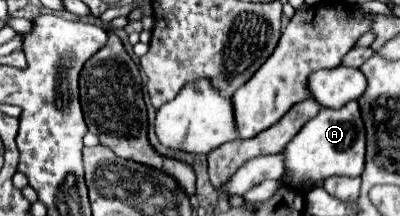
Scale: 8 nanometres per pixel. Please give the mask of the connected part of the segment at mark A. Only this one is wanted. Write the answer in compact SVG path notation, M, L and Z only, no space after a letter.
M351 100L341 108L323 108L309 120L285 148L285 170L293 184L321 184L329 176L361 176L365 168L365 124L359 102Z

